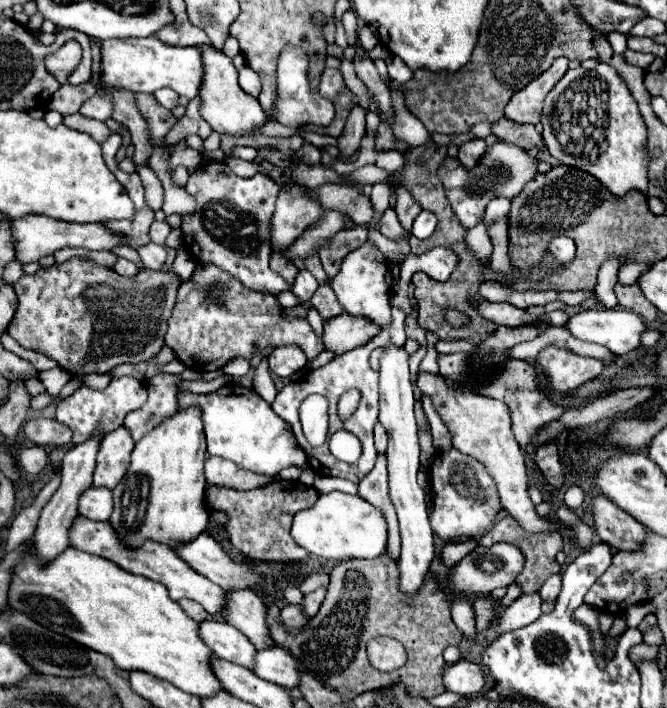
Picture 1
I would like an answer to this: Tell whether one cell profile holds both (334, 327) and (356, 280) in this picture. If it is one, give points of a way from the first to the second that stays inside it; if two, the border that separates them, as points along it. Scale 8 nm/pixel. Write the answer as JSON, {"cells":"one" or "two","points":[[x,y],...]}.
{"cells":"two","points":[[345,312],[351,314],[351,316],[371,320],[376,327],[380,328],[380,331]]}

